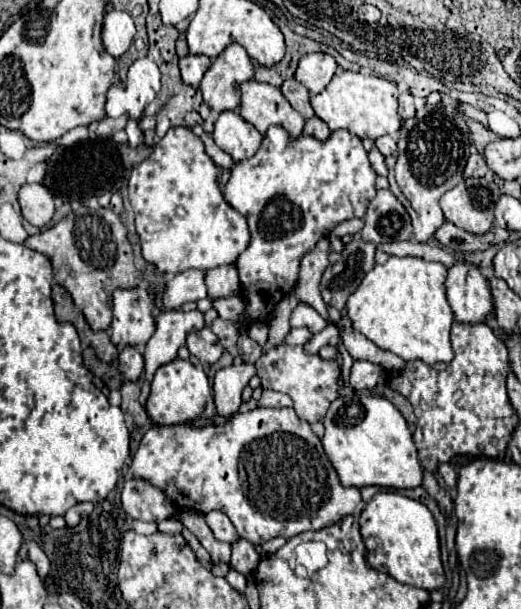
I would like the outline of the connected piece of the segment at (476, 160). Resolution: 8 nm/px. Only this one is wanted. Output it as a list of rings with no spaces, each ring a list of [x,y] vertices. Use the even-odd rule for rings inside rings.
[[[475,153],[467,159],[467,165],[465,165],[465,171],[463,171],[463,177],[483,177],[487,173],[487,163],[483,159],[483,155]]]

